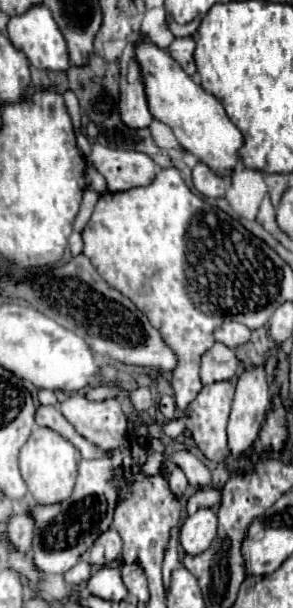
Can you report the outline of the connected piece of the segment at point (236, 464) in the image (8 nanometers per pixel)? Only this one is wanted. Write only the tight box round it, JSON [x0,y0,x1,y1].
[162,382,255,474]

